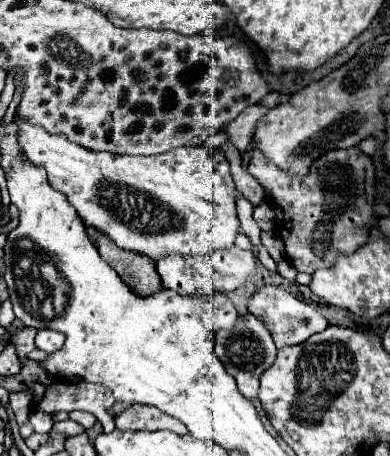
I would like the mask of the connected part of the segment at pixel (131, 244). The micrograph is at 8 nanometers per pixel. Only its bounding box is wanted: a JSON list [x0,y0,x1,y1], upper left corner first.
[16,118,240,260]

